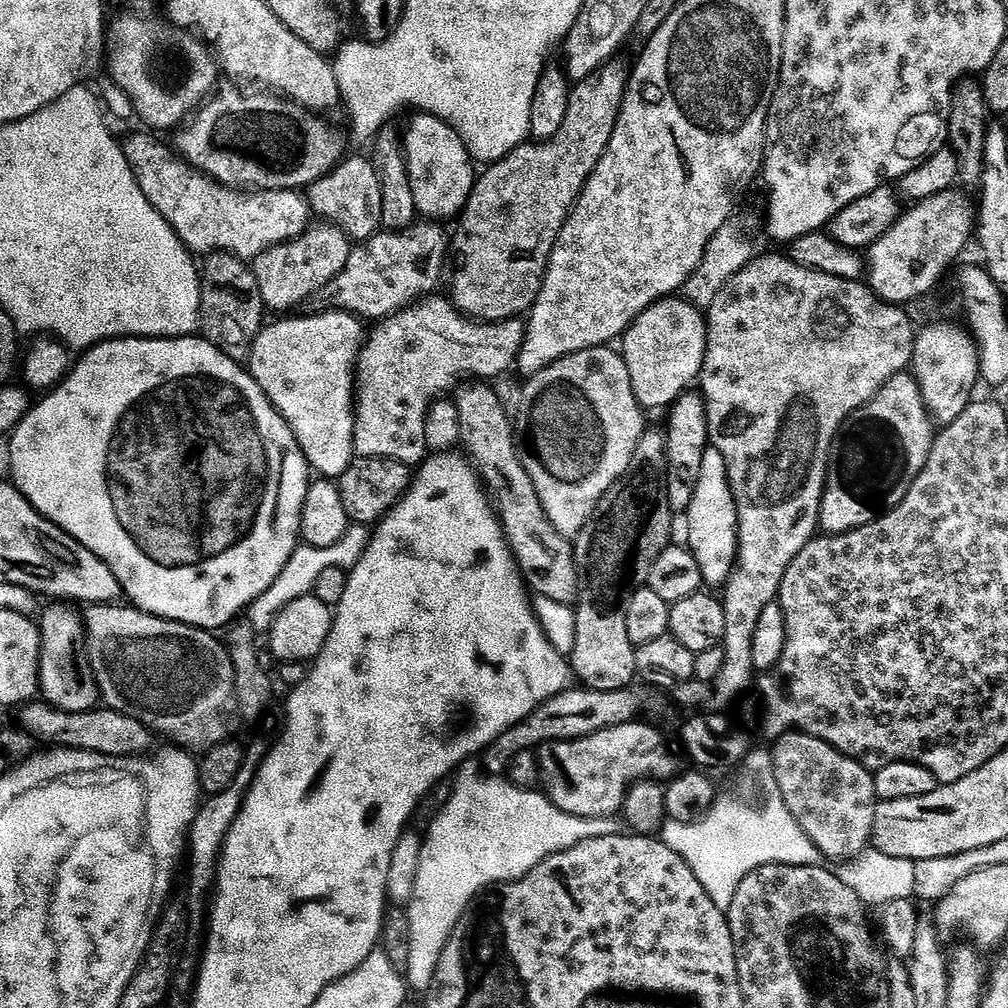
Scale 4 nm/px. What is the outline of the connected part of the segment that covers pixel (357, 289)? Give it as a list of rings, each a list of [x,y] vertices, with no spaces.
[[[416,222],[397,233],[377,232],[353,247],[342,274],[328,285],[326,296],[336,303],[333,305],[337,309],[371,322],[379,322],[425,299],[439,289],[436,287],[444,272],[444,259],[450,256],[450,236],[444,233],[444,227],[440,222]]]

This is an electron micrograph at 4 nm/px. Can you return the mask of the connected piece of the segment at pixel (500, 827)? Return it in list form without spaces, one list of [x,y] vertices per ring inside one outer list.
[[[481,778],[473,784],[464,784],[447,797],[448,805],[439,809],[438,815],[423,837],[423,848],[418,862],[417,880],[413,896],[406,904],[410,926],[410,956],[406,984],[420,994],[432,987],[432,979],[440,961],[442,950],[460,921],[468,905],[489,886],[509,880],[520,880],[534,866],[555,852],[565,852],[584,840],[613,835],[613,821],[608,818],[571,816],[555,808],[547,796],[536,790],[515,788],[500,778]]]

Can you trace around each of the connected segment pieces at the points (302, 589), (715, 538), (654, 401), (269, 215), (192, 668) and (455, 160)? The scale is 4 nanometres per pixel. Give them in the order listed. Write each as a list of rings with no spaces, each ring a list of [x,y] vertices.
[[[352,524],[346,530],[346,534],[342,534],[342,538],[338,542],[334,542],[334,546],[325,548],[296,547],[290,562],[286,562],[286,566],[282,566],[282,574],[278,574],[278,578],[274,578],[274,582],[270,582],[268,589],[253,604],[248,605],[246,609],[247,621],[256,629],[257,633],[271,633],[272,623],[276,621],[276,613],[281,612],[286,606],[290,606],[290,602],[294,602],[298,598],[313,595],[315,582],[322,570],[330,567],[351,570],[367,550],[369,539],[370,532],[365,525]]]
[[[709,447],[702,458],[702,474],[698,478],[698,490],[694,490],[694,498],[686,513],[688,519],[688,541],[686,547],[694,554],[698,566],[702,570],[704,584],[723,586],[736,566],[736,496],[728,485],[726,462],[717,448]]]
[[[665,298],[651,304],[644,313],[625,330],[622,337],[622,355],[626,370],[630,370],[630,382],[634,386],[636,400],[645,410],[664,408],[675,404],[679,396],[685,395],[688,388],[700,379],[700,371],[708,349],[708,322],[705,313],[683,298]]]
[[[147,131],[132,136],[123,141],[122,147],[126,154],[126,162],[130,162],[130,170],[134,170],[134,178],[146,194],[150,206],[166,218],[178,238],[188,247],[193,254],[211,254],[213,252],[229,252],[231,256],[245,262],[255,261],[266,250],[274,246],[284,244],[287,240],[297,240],[302,233],[308,231],[310,221],[314,213],[305,197],[299,191],[289,190],[287,192],[254,192],[249,194],[244,190],[227,188],[224,184],[218,184],[210,176],[197,172],[191,164],[185,162],[171,147],[159,144]]]
[[[111,604],[89,607],[82,616],[82,651],[88,669],[96,679],[101,701],[115,712],[132,716],[153,733],[169,736],[173,745],[192,754],[203,754],[229,739],[238,721],[234,694],[234,672],[227,647],[215,640],[211,631],[195,628],[177,620],[164,620],[135,606],[120,608]]]
[[[416,114],[416,117],[409,122],[408,129],[404,132],[402,151],[408,168],[410,188],[413,190],[417,213],[421,217],[435,218],[440,222],[447,221],[447,216],[459,217],[470,198],[472,187],[476,185],[478,175],[477,169],[472,169],[474,161],[460,135],[446,121],[439,120],[437,116]]]

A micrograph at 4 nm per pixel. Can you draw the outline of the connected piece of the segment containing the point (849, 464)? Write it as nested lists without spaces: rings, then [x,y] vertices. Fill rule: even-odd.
[[[907,371],[899,372],[870,403],[863,404],[857,412],[848,416],[848,421],[840,427],[828,455],[828,480],[824,483],[824,497],[820,507],[819,531],[824,534],[839,534],[866,526],[880,516],[884,516],[910,490],[914,478],[926,466],[926,458],[932,449],[934,421],[924,406],[919,384]],[[893,460],[892,468],[880,468]]]

